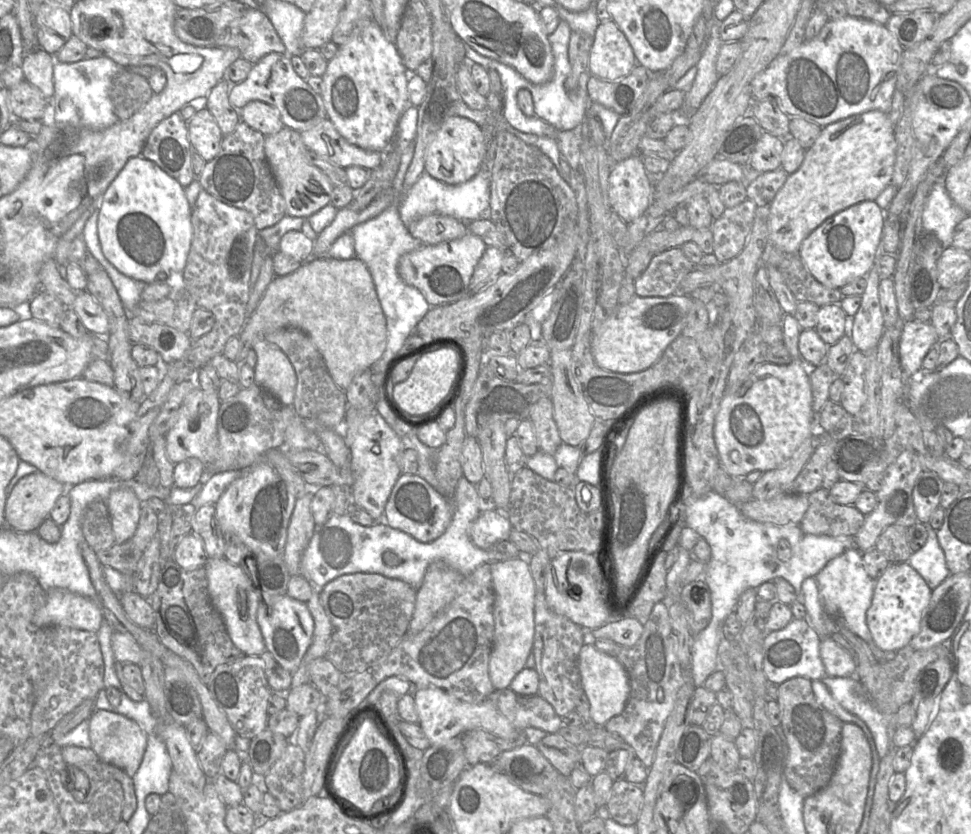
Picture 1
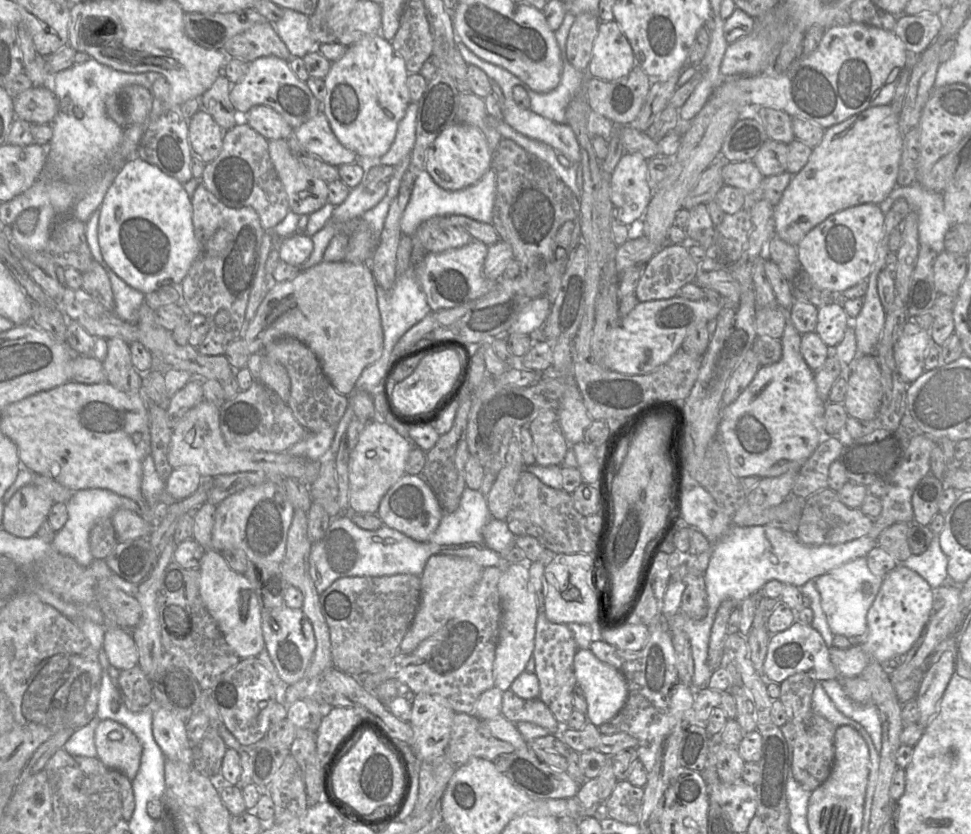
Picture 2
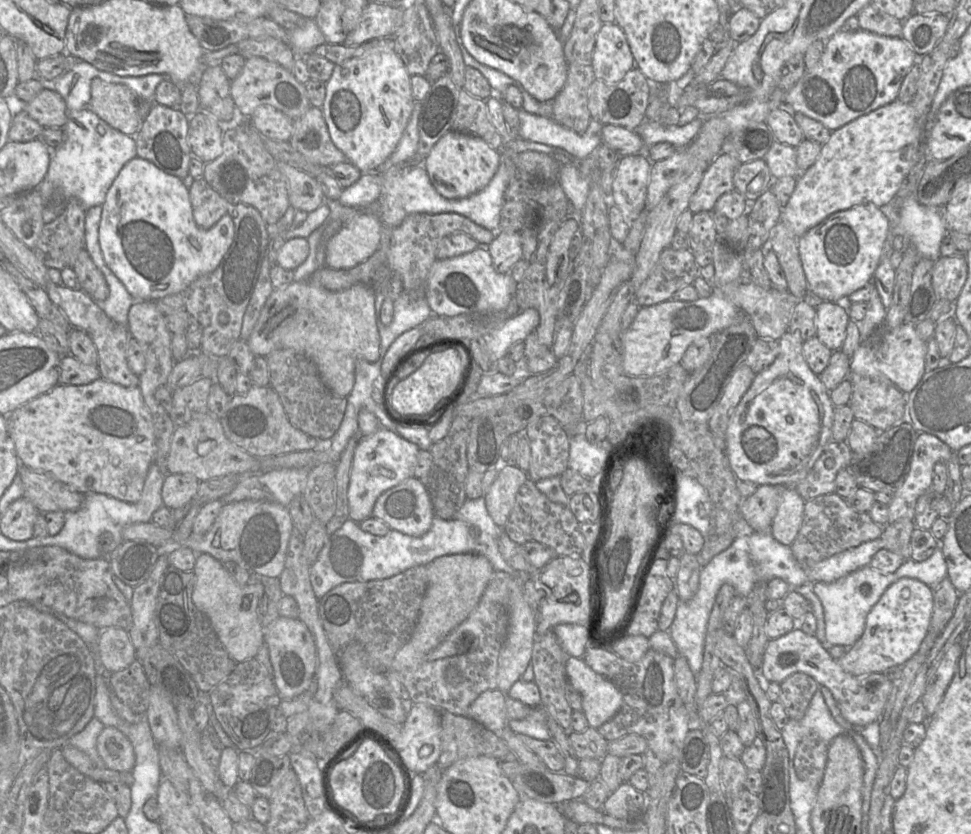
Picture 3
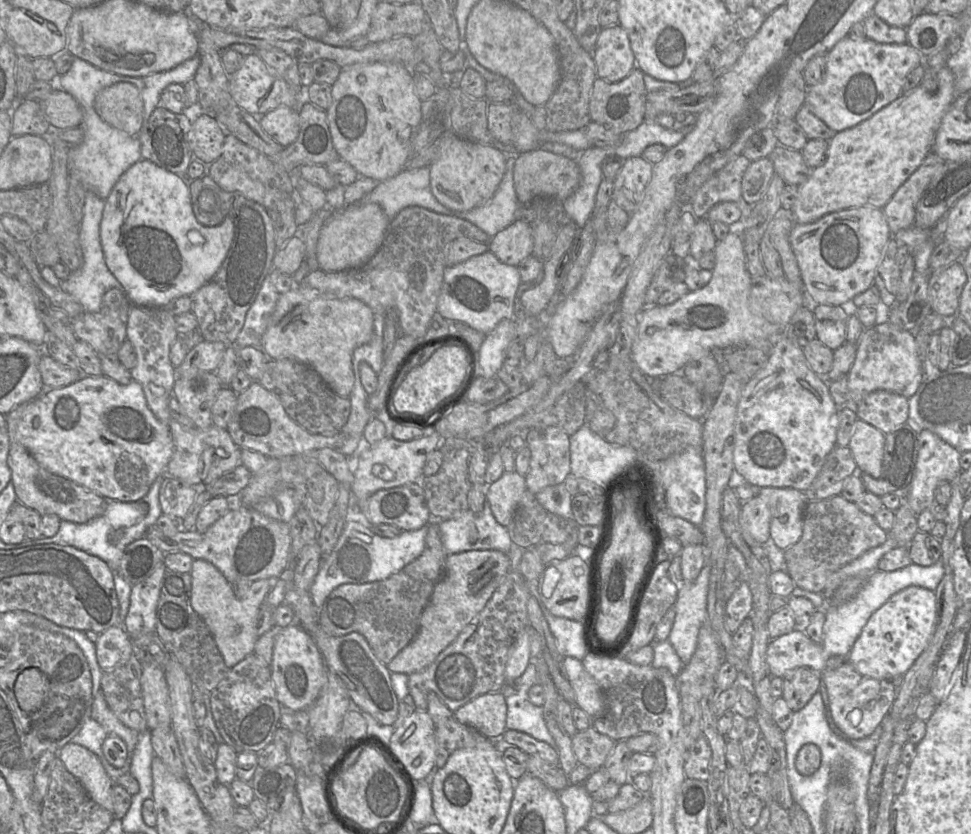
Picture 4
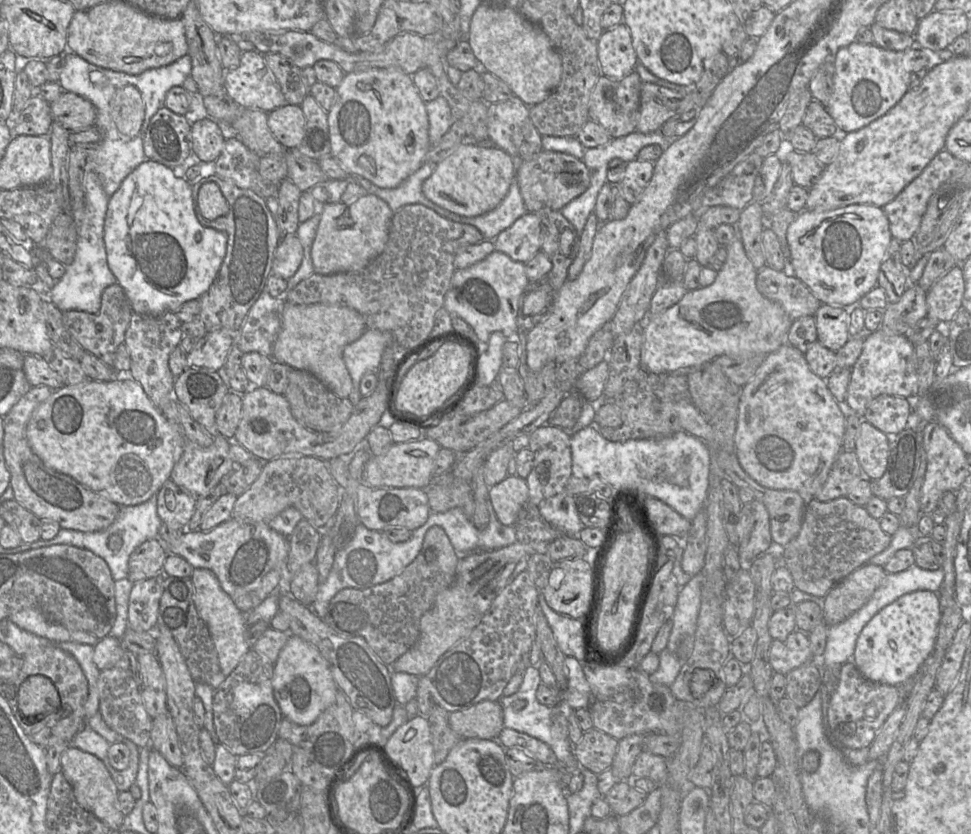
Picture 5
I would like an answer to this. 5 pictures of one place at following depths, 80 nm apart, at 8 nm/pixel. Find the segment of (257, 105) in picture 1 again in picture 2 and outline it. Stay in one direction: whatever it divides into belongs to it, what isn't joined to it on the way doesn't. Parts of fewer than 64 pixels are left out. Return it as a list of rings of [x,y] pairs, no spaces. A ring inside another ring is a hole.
[[[255,105],[243,119],[267,140],[288,139],[293,135],[293,129],[287,121],[267,105]]]

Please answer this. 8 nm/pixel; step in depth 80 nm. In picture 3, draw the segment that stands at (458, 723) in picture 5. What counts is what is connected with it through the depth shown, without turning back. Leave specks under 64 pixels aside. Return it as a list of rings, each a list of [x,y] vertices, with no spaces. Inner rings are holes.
[[[499,689],[482,692],[470,704],[467,716],[494,733],[500,732],[508,722],[505,694]]]

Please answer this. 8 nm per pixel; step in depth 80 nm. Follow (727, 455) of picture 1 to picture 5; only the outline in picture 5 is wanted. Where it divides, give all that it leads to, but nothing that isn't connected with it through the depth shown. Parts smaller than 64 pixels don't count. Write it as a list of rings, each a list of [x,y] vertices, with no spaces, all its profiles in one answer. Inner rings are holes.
[[[784,343],[766,356],[754,377],[740,390],[734,443],[741,467],[764,487],[793,490],[805,498],[814,498],[843,450],[846,408],[846,403],[837,403],[826,380],[813,373],[804,354]]]

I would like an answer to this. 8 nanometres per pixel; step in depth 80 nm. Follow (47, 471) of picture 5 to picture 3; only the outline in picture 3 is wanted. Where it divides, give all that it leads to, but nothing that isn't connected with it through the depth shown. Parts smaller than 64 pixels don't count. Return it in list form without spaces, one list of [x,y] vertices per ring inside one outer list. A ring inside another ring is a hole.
[[[20,465],[18,476],[23,485],[23,497],[40,513],[76,511],[84,500],[84,494],[53,477]]]

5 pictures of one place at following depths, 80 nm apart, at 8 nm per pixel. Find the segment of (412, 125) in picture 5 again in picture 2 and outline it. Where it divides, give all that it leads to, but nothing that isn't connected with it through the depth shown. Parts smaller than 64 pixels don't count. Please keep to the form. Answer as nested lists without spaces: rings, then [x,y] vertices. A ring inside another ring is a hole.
[[[380,33],[367,35],[348,46],[346,53],[331,63],[324,78],[326,95],[322,101],[322,111],[339,142],[355,152],[362,163],[378,160],[391,147],[399,122],[412,102],[407,85],[409,74],[403,58],[395,52],[391,41],[386,40]]]

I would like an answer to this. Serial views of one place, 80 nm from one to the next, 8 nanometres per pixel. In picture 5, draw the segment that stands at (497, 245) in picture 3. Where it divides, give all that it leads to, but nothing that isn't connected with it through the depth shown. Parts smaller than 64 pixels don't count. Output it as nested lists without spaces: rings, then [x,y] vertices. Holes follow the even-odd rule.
[[[528,212],[491,241],[495,251],[525,264],[541,251],[540,217],[534,212]]]

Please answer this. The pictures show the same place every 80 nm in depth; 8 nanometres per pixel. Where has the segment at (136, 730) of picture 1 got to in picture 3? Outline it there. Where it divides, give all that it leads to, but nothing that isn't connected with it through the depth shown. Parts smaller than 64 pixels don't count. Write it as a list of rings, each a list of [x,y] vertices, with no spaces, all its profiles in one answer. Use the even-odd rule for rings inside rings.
[[[104,727],[96,741],[97,751],[106,768],[131,772],[135,765],[134,749],[129,739],[115,727]]]

